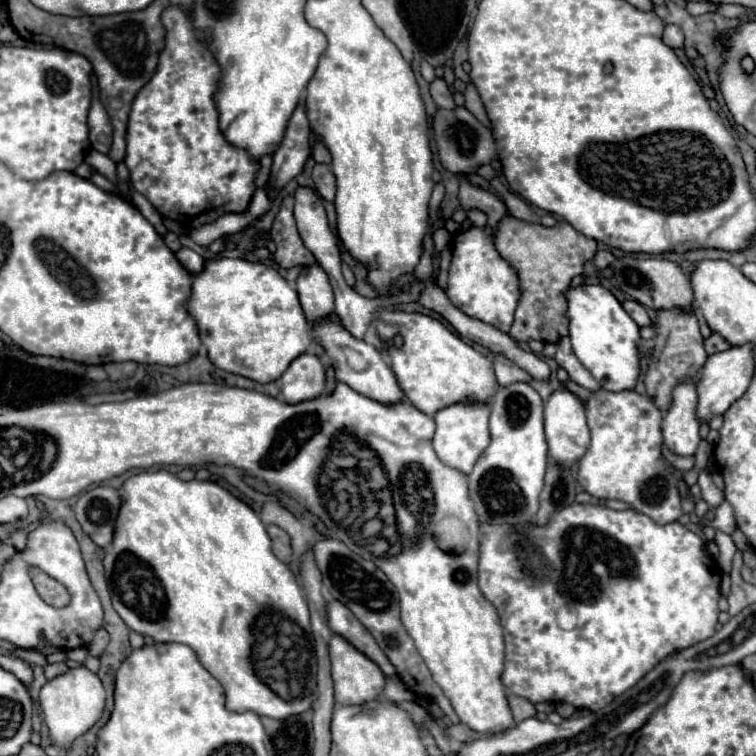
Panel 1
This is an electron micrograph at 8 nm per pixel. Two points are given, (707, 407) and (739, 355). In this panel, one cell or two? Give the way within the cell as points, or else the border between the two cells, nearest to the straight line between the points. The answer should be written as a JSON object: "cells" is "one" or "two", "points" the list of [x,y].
{"cells":"one","points":[[709,396]]}

